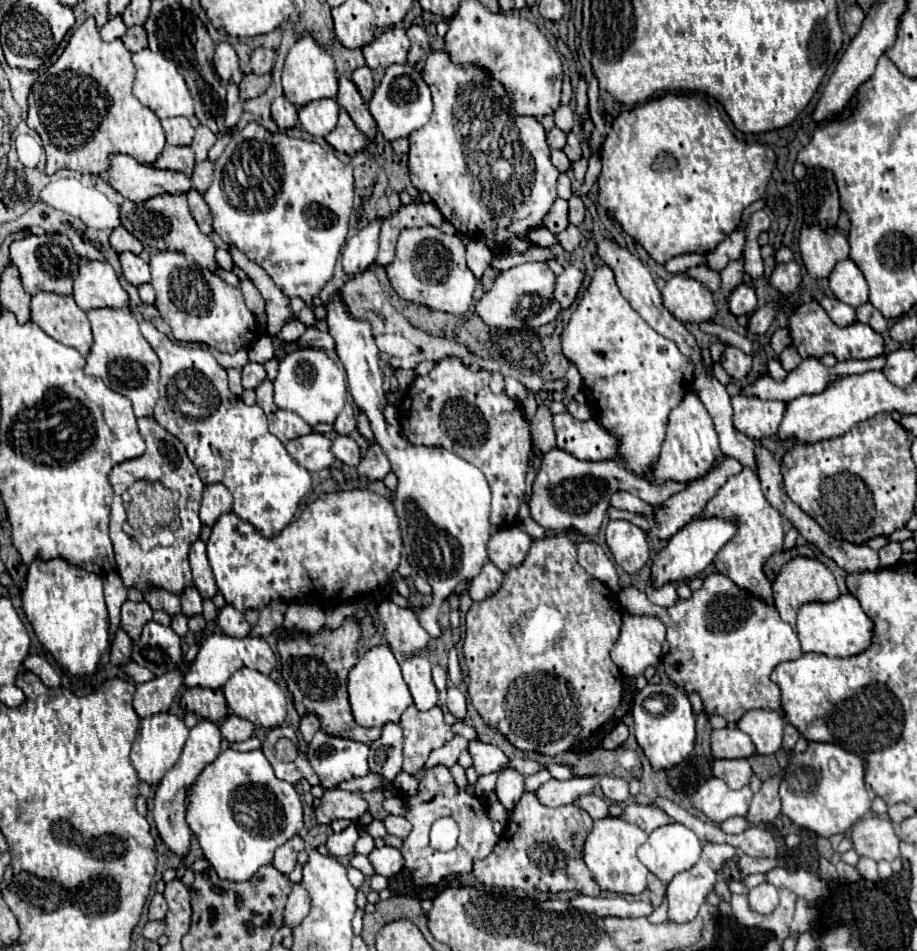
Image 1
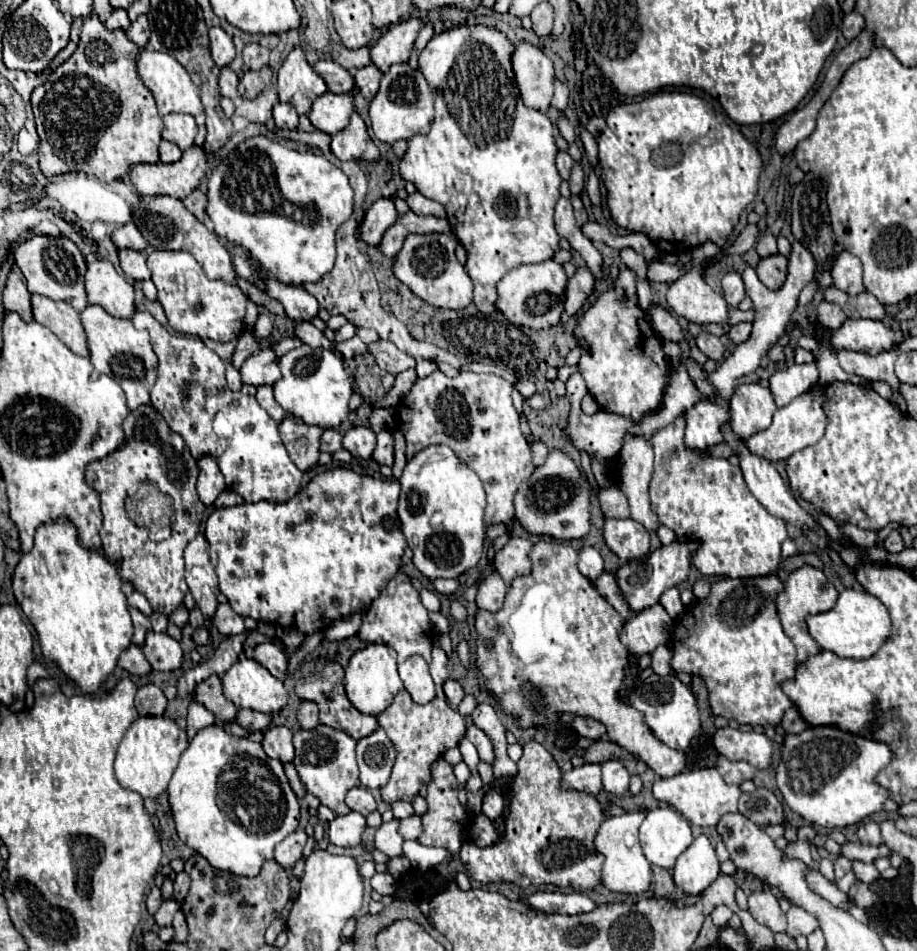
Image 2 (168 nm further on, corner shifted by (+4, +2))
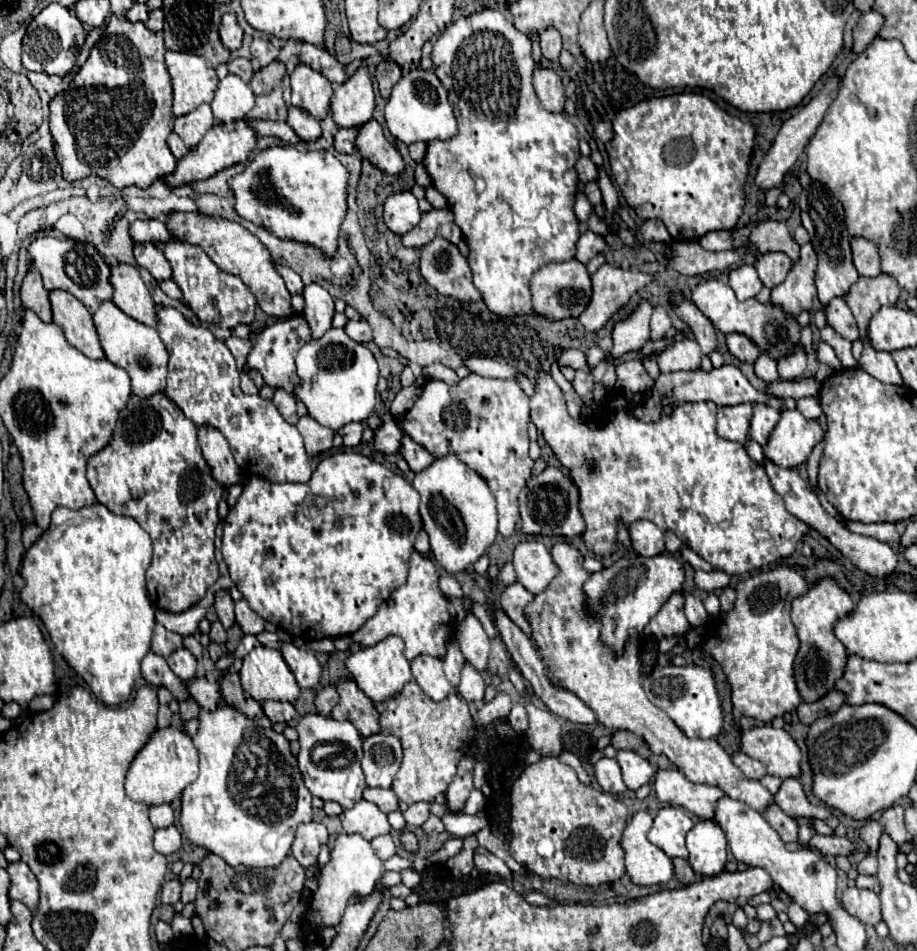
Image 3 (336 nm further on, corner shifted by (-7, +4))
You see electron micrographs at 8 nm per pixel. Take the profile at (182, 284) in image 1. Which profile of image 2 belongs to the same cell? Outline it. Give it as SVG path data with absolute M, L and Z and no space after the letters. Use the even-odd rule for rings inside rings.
M153 251L147 257L151 279L157 287L157 301L165 309L169 325L183 335L213 341L235 341L243 333L247 297L237 285L207 279L201 265L185 251Z

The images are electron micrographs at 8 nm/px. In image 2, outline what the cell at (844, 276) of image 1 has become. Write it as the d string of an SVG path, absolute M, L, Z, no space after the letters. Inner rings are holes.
M843 251L831 269L831 277L833 277L833 285L837 289L841 289L847 295L859 295L863 291L863 281L861 281L861 261L851 255L849 251Z

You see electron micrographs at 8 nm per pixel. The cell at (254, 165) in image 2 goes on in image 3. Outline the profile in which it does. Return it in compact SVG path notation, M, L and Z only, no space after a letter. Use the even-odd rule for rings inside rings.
M270 147L252 159L246 169L230 179L230 187L236 197L236 211L242 219L248 219L260 227L266 227L280 239L296 239L320 247L324 253L336 251L338 229L346 213L346 183L348 169L330 151L298 151L296 147Z

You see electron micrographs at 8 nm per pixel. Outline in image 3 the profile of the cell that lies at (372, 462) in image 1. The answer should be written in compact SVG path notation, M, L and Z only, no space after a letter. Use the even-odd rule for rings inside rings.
M404 437L400 453L404 455L404 459L408 461L408 465L410 465L410 469L414 473L420 473L422 469L426 469L426 467L430 467L434 463L434 457L428 453L428 449L414 443L410 437Z

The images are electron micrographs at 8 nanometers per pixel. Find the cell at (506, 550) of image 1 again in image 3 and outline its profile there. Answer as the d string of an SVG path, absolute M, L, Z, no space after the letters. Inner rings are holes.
M522 541L514 549L512 563L518 573L518 583L522 583L534 595L542 593L558 575L558 567L552 561L550 551L538 541Z

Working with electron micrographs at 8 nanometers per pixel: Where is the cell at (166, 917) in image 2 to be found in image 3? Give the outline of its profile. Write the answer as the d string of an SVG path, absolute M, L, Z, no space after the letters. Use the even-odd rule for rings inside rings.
M194 877L186 879L182 883L182 903L192 903L196 899L196 889L198 889L198 881Z

